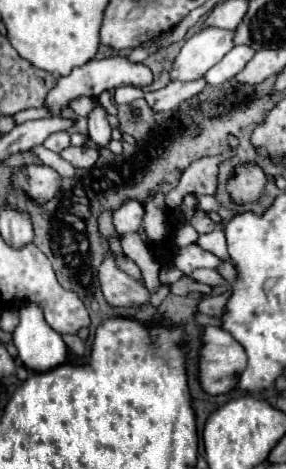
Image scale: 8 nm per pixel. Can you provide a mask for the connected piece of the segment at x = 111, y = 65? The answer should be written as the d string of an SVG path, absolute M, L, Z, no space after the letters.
M109 56L109 58L103 58L103 60L91 60L91 62L87 62L83 68L75 68L69 76L59 76L57 86L47 94L45 108L51 110L51 116L57 116L57 114L69 104L69 100L73 100L73 98L101 94L101 92L105 92L105 90L119 88L119 86L123 86L123 84L131 84L131 86L143 88L143 86L149 86L151 82L153 82L151 70L149 70L145 64L141 64L141 62L131 62L131 60L125 58L125 56Z

